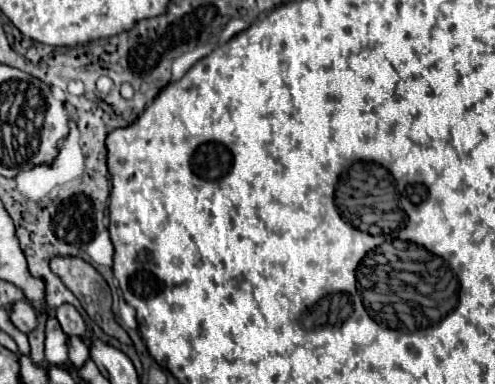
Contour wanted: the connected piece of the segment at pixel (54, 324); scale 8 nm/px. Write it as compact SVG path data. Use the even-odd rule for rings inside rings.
M49 318L45 324L47 336L45 336L45 358L49 364L63 364L67 362L67 334L61 330L59 322L55 318Z

